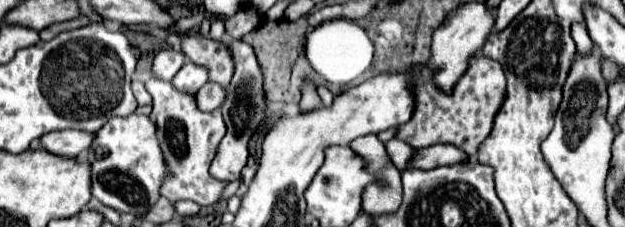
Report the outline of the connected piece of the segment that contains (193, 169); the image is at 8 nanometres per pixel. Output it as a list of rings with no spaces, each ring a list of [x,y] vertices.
[[[151,77],[145,83],[145,89],[153,97],[151,121],[157,125],[157,137],[159,137],[161,149],[165,153],[167,165],[173,173],[171,179],[165,179],[161,195],[167,197],[171,203],[189,199],[203,207],[215,205],[217,201],[221,201],[223,191],[227,187],[227,183],[217,181],[209,173],[209,167],[217,155],[217,145],[225,135],[225,123],[223,123],[221,109],[215,109],[209,113],[199,111],[199,107],[195,107],[193,95],[175,91],[175,87],[171,87],[171,83],[155,79],[155,77]]]

